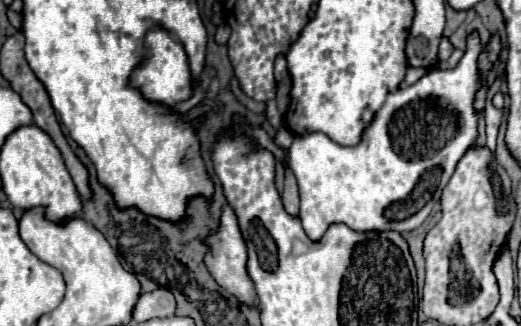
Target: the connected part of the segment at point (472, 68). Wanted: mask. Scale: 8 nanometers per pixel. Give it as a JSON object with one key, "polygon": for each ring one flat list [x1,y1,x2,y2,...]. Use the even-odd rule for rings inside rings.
{"polygon":[[470,31,466,35,466,49,464,49,464,55,462,59,458,61,458,65,454,69,436,69,432,73,426,73,422,79,418,79,414,85,400,85,398,89,394,91,388,91,386,93,386,103,382,105,380,111,376,111,372,123,364,129,362,133,362,139,358,145,352,145,352,147,344,147,344,145,338,145,334,143,330,137,326,137,324,133,308,133,308,135,298,135,290,147,290,169,298,181,298,191,300,191,300,221,304,225,304,231,310,239,318,241,320,235,328,229,328,225,332,223,344,223,348,225,350,229,354,231,398,231,398,233,404,233,404,231,412,231,412,229,418,229,424,219,430,215,432,207,436,205,436,201,440,199,440,193,442,189,446,187,446,183,450,181,458,161,462,159,462,155,476,145,476,139,478,139,478,121,480,121,480,113,474,109,474,99,476,99,476,93,480,91,482,87,482,75,480,75,480,67,478,67,478,55,484,51,484,45,480,43,480,35,478,31]]}

